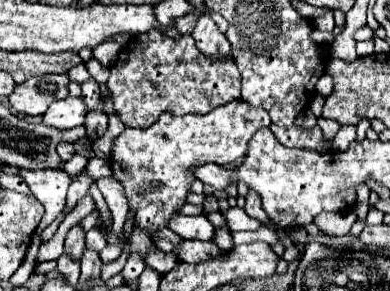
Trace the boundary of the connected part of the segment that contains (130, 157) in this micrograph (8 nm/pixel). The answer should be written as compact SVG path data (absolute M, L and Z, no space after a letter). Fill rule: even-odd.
M242 99L230 101L226 105L220 105L218 109L212 109L206 115L172 115L172 113L162 113L160 119L150 125L150 129L142 129L142 127L126 127L114 141L112 141L112 151L110 151L110 171L122 187L126 191L126 199L128 199L128 211L134 213L132 219L132 229L130 235L116 235L112 229L112 219L102 219L98 217L98 223L94 229L98 229L104 237L108 245L120 245L122 249L128 249L128 253L140 253L142 259L146 259L148 251L156 249L154 243L154 233L158 233L160 229L168 227L170 219L174 215L178 215L178 209L182 205L186 205L186 195L190 193L190 185L196 181L194 171L200 169L206 163L212 163L214 159L230 159L232 163L236 159L242 157L242 153L246 151L246 141L254 135L256 129L260 127L268 127L272 121L268 117L268 113L264 109L252 107Z

